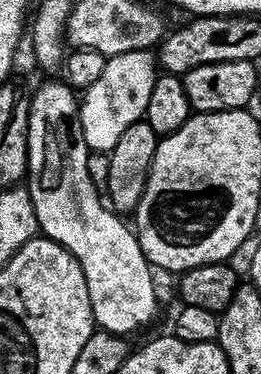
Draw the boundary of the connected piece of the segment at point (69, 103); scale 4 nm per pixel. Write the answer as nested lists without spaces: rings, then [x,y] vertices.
[[[50,78],[47,80],[50,80],[42,85],[40,85],[36,92],[35,90],[31,93],[30,96],[30,102],[31,102],[31,108],[30,108],[30,122],[28,123],[28,128],[27,128],[27,158],[28,158],[28,174],[26,177],[26,187],[30,193],[31,196],[31,200],[34,204],[34,210],[36,212],[36,216],[37,216],[37,222],[38,222],[38,226],[39,226],[39,231],[47,236],[48,239],[50,240],[54,240],[56,242],[58,242],[60,245],[62,245],[65,249],[67,249],[67,251],[69,253],[71,253],[71,255],[73,257],[75,257],[75,259],[79,262],[79,265],[82,266],[82,270],[83,270],[83,276],[86,278],[86,282],[87,282],[87,290],[90,291],[90,302],[91,302],[91,310],[92,310],[92,316],[93,316],[93,321],[95,322],[95,325],[99,328],[102,329],[103,331],[106,332],[112,332],[116,335],[123,335],[123,336],[130,336],[130,333],[136,331],[139,327],[142,328],[146,325],[148,325],[154,318],[155,314],[156,314],[156,308],[158,306],[158,302],[156,300],[156,288],[154,286],[154,278],[152,275],[154,275],[153,269],[151,267],[151,264],[148,262],[148,260],[145,258],[145,254],[144,252],[141,250],[141,246],[140,246],[140,240],[137,239],[135,231],[128,225],[128,227],[121,221],[123,220],[117,213],[113,212],[112,209],[110,209],[109,207],[107,207],[107,205],[105,204],[105,201],[101,198],[100,195],[100,191],[97,189],[97,187],[95,186],[93,179],[90,178],[90,172],[89,172],[89,158],[91,156],[91,148],[89,148],[88,146],[86,146],[86,140],[85,140],[85,134],[83,134],[82,132],[82,122],[81,122],[81,116],[80,116],[80,106],[79,106],[79,97],[77,96],[77,93],[75,92],[75,89],[72,88],[72,86],[68,83],[66,83],[65,81],[62,81],[61,79],[57,80],[52,80],[52,79],[56,79],[56,78]]]

